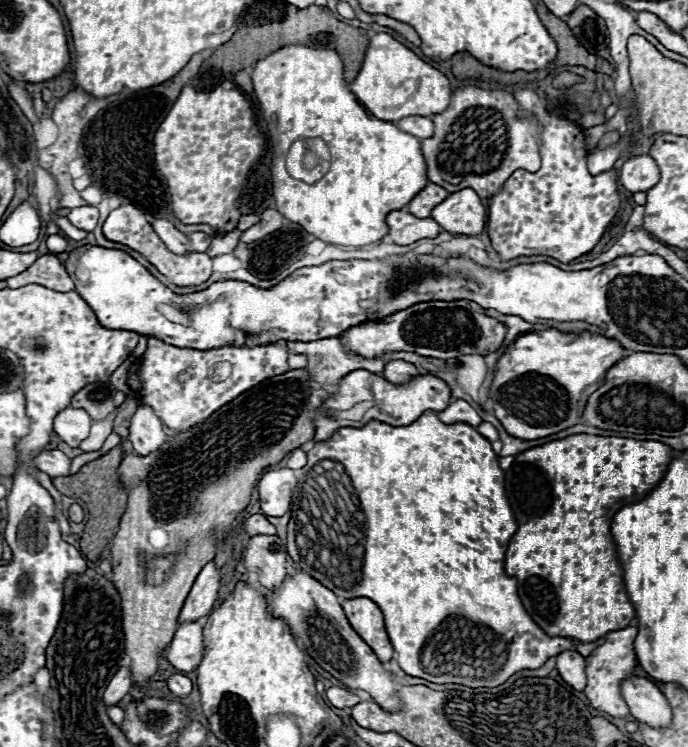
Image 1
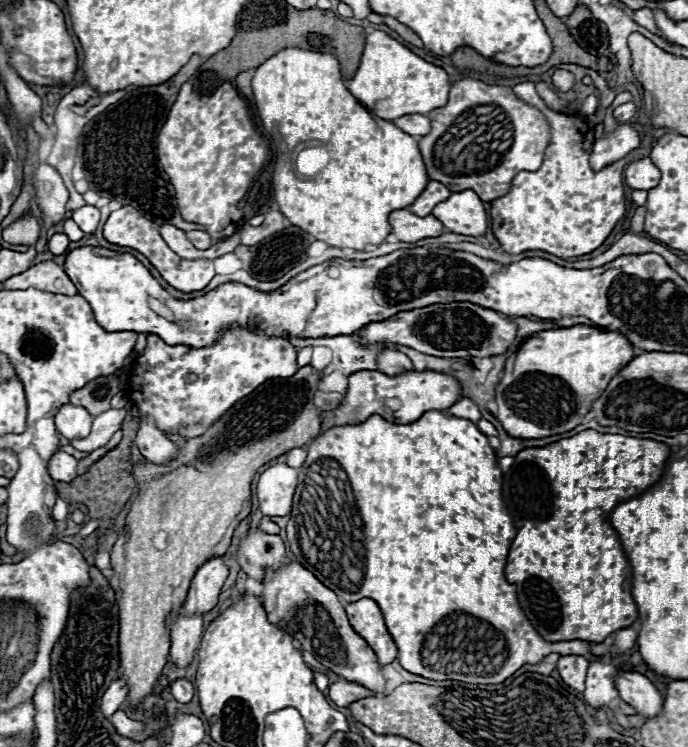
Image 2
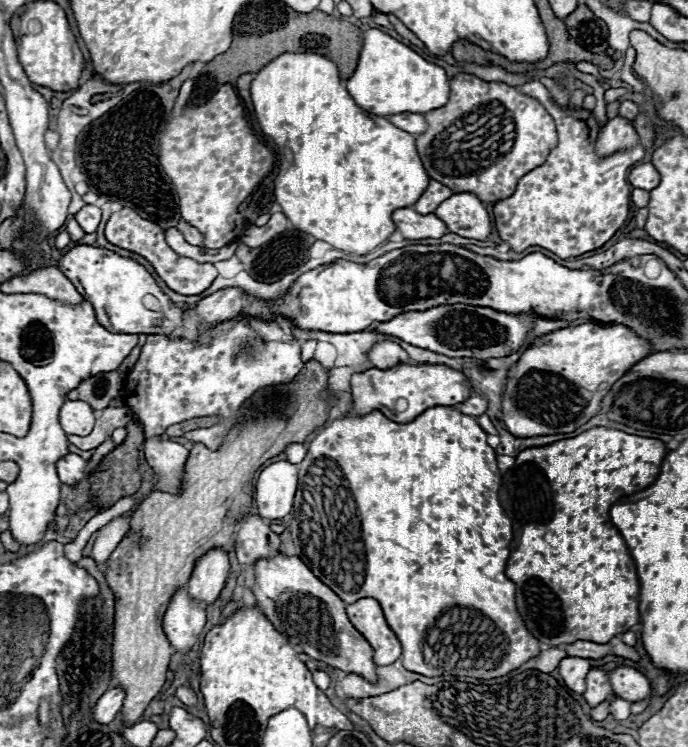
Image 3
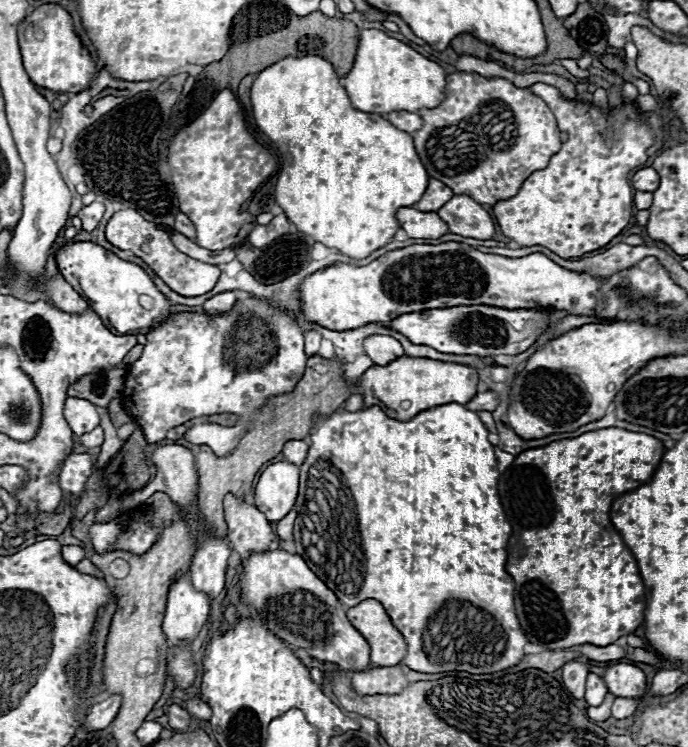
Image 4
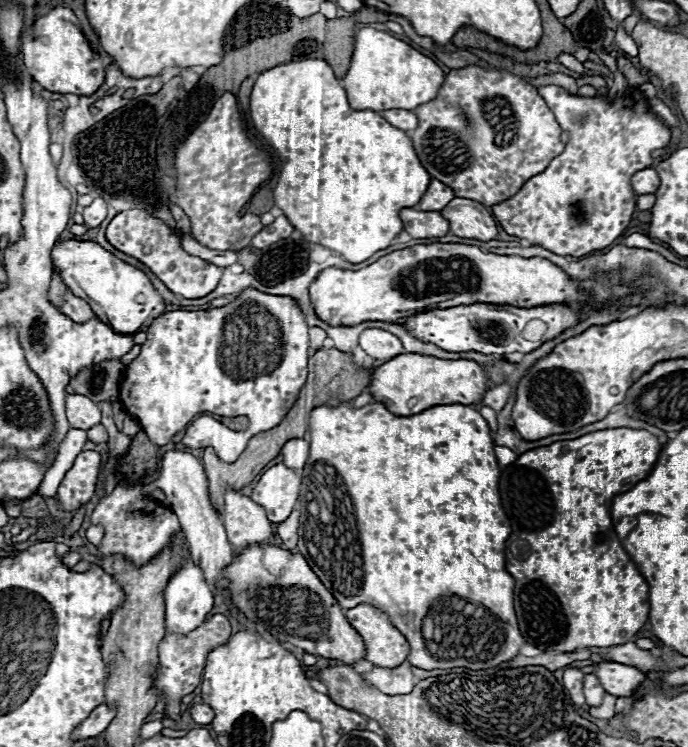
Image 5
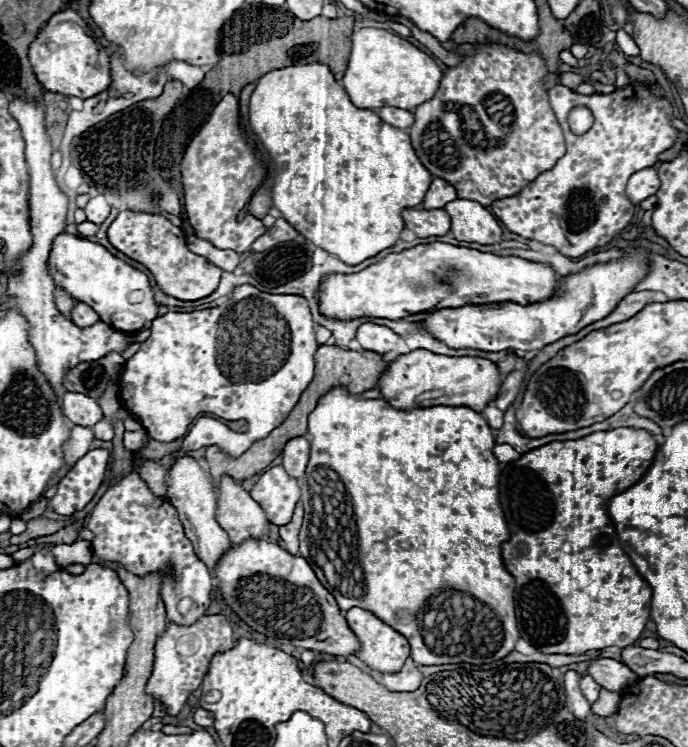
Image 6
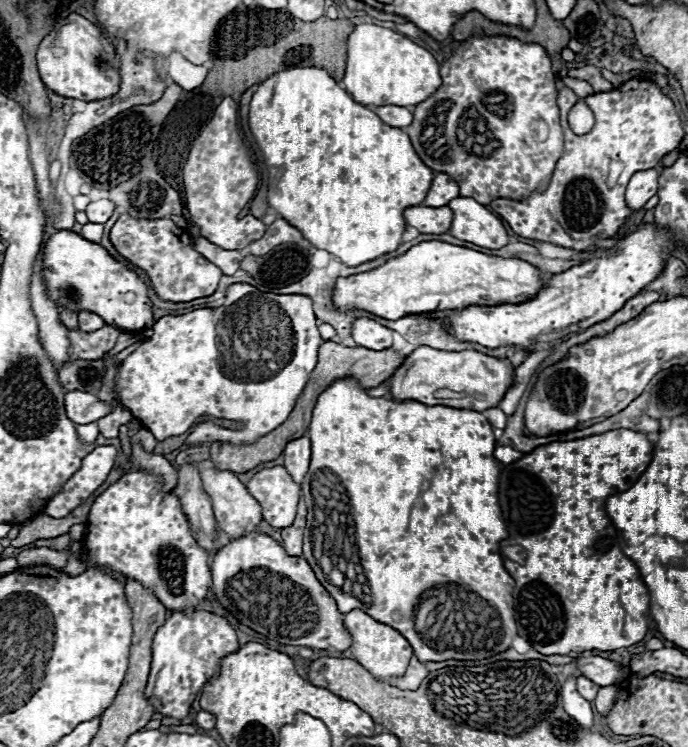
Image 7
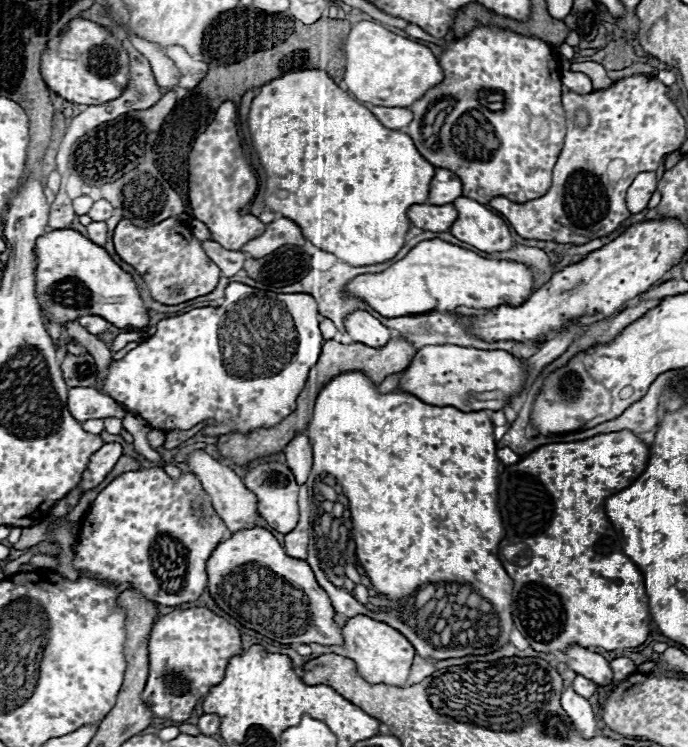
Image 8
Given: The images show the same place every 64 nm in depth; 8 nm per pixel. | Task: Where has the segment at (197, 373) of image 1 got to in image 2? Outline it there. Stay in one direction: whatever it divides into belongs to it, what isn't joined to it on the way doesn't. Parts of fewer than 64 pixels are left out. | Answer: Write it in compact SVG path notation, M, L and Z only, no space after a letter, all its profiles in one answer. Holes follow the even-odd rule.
M236 326L228 328L220 340L208 348L170 346L154 334L148 334L148 348L138 356L130 378L128 398L138 406L140 416L150 418L162 432L186 426L186 438L198 438L208 422L222 418L240 398L254 392L272 378L290 378L298 372L296 346L286 336L268 336L264 330Z

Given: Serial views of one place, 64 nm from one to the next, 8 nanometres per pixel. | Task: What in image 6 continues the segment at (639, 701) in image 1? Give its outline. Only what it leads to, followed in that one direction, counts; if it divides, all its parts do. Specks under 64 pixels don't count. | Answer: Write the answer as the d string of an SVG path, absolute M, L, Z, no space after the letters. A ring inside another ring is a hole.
M600 658L600 660L590 660L588 674L606 690L612 692L622 692L630 682L636 682L638 676L622 662L612 660L612 658Z

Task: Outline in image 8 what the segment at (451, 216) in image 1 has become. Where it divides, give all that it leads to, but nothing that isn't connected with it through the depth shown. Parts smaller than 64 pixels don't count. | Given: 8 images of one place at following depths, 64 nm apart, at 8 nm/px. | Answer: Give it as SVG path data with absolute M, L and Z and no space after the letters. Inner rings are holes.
M456 198L458 220L452 224L450 234L482 252L508 252L514 246L508 224L488 210L484 204L470 198Z

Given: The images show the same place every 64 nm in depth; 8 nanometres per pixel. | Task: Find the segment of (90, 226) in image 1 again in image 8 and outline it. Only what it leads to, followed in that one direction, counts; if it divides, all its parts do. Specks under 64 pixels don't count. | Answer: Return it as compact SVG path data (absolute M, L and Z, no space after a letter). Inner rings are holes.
M98 200L98 202L94 202L94 206L90 208L88 214L90 214L90 218L94 222L104 222L104 220L108 220L112 216L112 212L114 212L114 208L106 200Z

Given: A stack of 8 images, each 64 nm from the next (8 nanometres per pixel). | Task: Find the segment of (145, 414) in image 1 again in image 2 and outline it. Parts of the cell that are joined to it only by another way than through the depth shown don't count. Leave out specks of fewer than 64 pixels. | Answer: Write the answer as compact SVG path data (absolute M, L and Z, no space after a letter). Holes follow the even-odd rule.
M140 418L136 446L142 452L142 456L152 464L170 464L178 454L178 446L172 440L168 440L166 434L160 432L150 420L144 418Z

